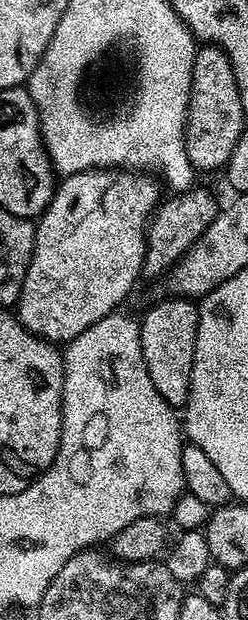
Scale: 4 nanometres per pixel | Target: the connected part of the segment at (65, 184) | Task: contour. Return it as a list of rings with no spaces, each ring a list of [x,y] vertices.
[[[87,168],[83,172],[74,172],[71,176],[63,176],[58,181],[55,197],[49,202],[49,206],[45,209],[42,216],[38,217],[35,224],[35,245],[33,246],[32,260],[28,264],[23,289],[20,292],[17,303],[19,321],[34,336],[39,336],[43,340],[52,342],[60,342],[59,340],[70,342],[76,340],[85,330],[89,330],[89,326],[101,322],[101,318],[112,315],[118,309],[115,307],[130,294],[131,287],[135,284],[135,279],[140,279],[145,250],[147,249],[147,226],[161,200],[159,188],[161,189],[160,181],[154,175],[144,174],[139,170],[120,170],[117,168]]]

